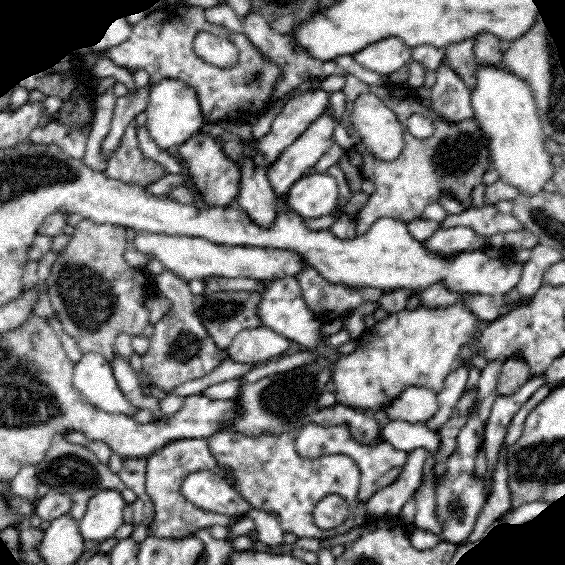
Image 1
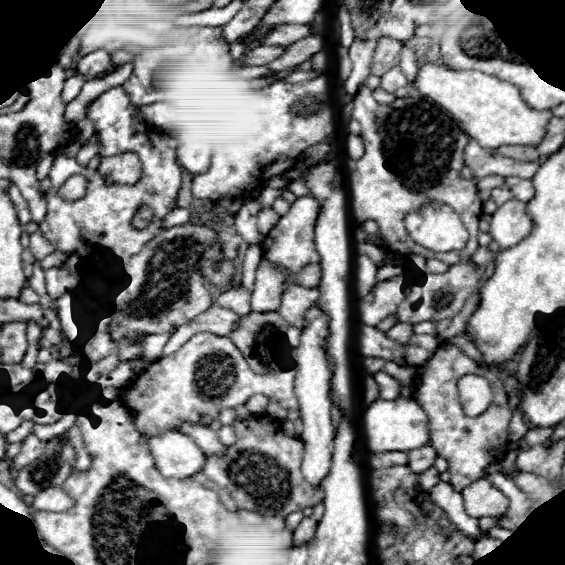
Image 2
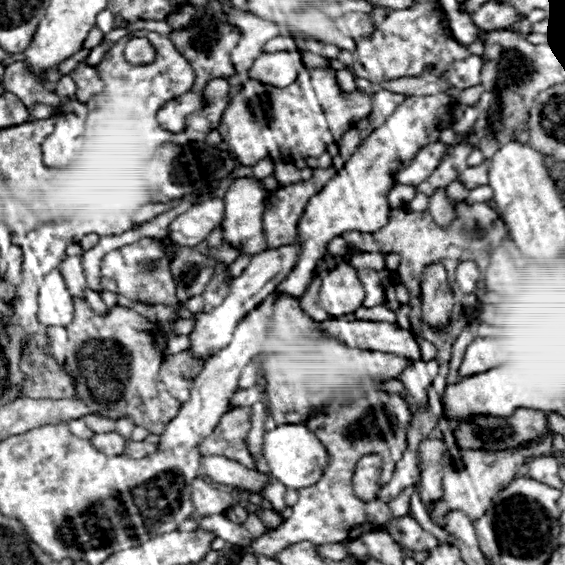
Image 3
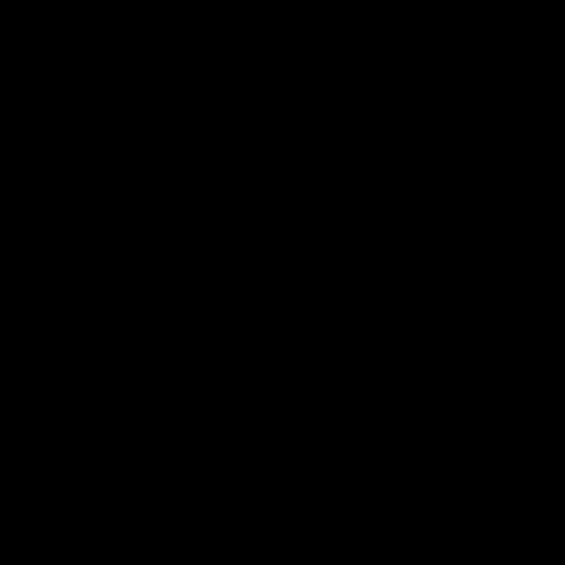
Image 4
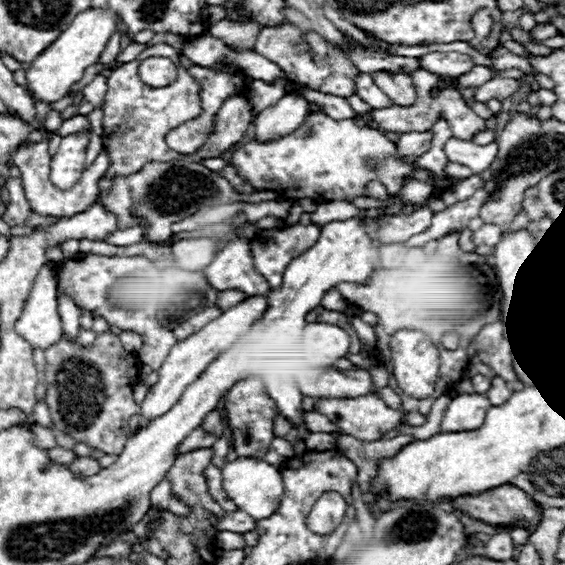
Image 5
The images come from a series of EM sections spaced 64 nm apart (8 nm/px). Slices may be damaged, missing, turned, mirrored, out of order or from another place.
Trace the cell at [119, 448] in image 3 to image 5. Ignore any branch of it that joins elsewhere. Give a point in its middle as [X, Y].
[64, 457]

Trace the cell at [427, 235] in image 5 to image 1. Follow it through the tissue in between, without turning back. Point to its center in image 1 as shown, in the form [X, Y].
[486, 221]

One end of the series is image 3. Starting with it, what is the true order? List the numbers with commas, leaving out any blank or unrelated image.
3, 1, 5, 2

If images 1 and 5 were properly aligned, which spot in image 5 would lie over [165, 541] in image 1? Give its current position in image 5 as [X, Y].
[6, 142]

